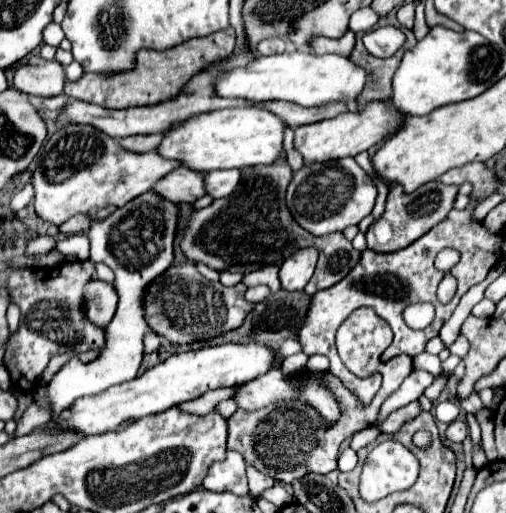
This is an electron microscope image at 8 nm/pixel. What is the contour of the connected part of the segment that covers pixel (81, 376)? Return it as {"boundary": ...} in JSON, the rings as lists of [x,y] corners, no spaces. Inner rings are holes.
{"boundary":[[[152,190],[114,210],[110,216],[106,216],[106,220],[92,222],[88,230],[90,260],[104,262],[108,268],[112,268],[116,276],[114,288],[120,302],[112,322],[104,328],[106,342],[100,350],[100,356],[88,364],[80,362],[78,358],[70,358],[48,384],[36,388],[34,402],[40,408],[50,410],[52,418],[68,410],[78,398],[96,396],[116,384],[136,378],[144,358],[144,334],[148,332],[148,322],[144,318],[146,288],[174,264],[176,228],[178,204],[162,198]]]}

